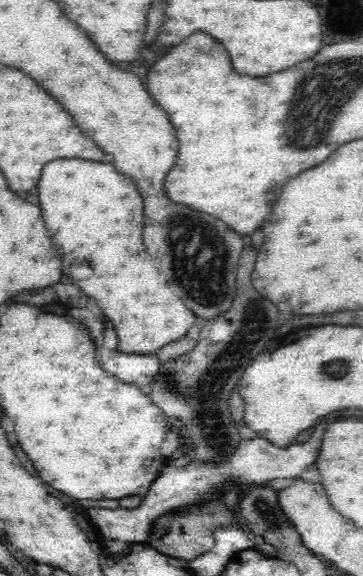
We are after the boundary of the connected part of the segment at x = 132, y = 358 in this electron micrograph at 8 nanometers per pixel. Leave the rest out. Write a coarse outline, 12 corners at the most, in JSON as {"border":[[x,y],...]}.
{"border":[[104,322],[100,363],[124,383],[146,384],[161,372],[156,354],[125,355]]}

